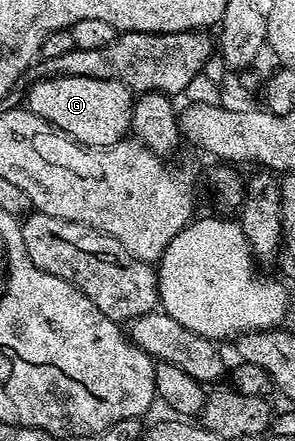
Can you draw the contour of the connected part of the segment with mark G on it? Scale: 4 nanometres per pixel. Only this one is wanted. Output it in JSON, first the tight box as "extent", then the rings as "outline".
{"extent":[26,76,134,148],"outline":[[[88,76],[44,78],[26,91],[27,109],[55,126],[60,133],[89,148],[115,146],[117,142],[125,141],[132,125],[133,105],[134,94],[123,84]]]}

